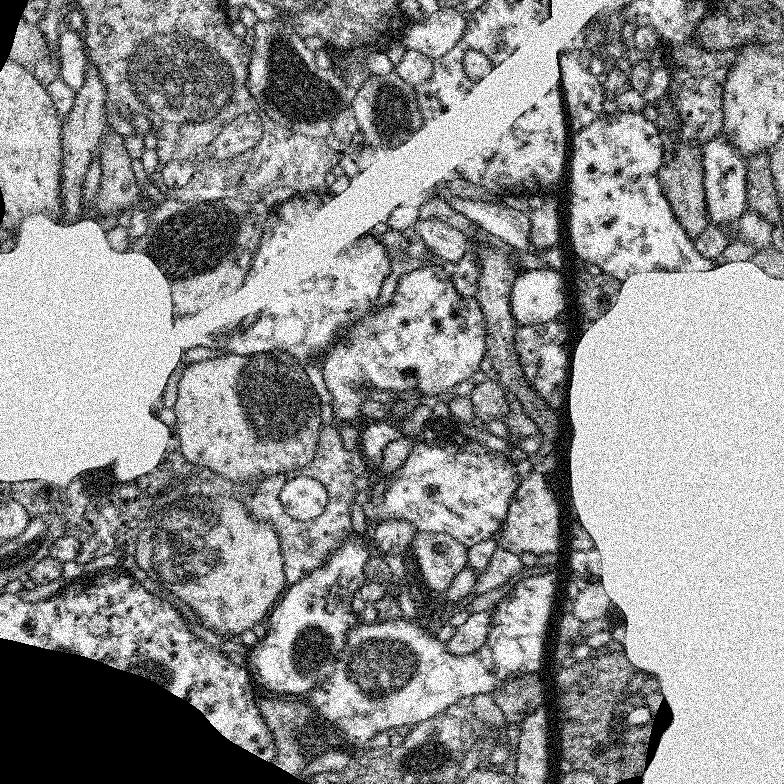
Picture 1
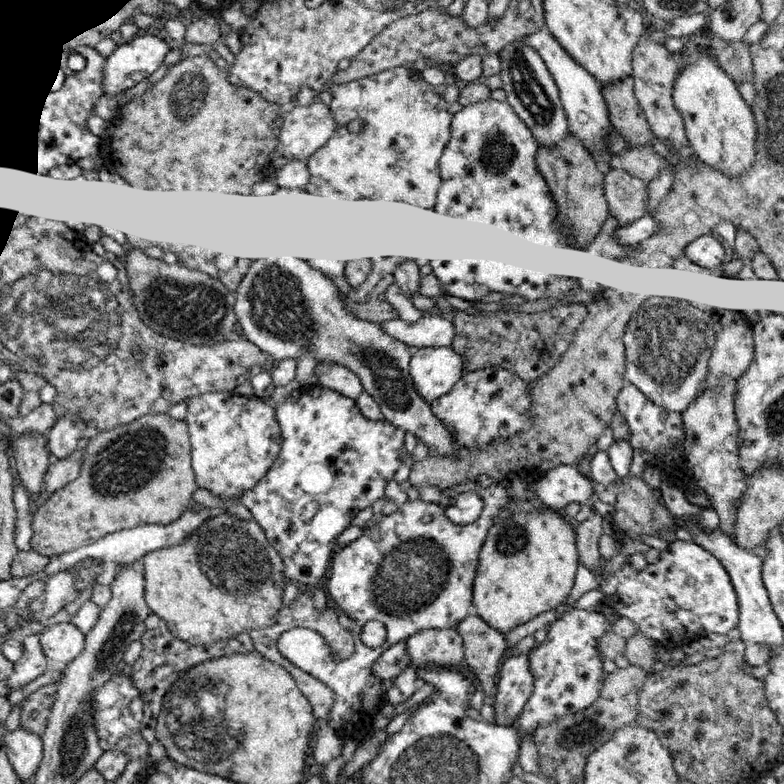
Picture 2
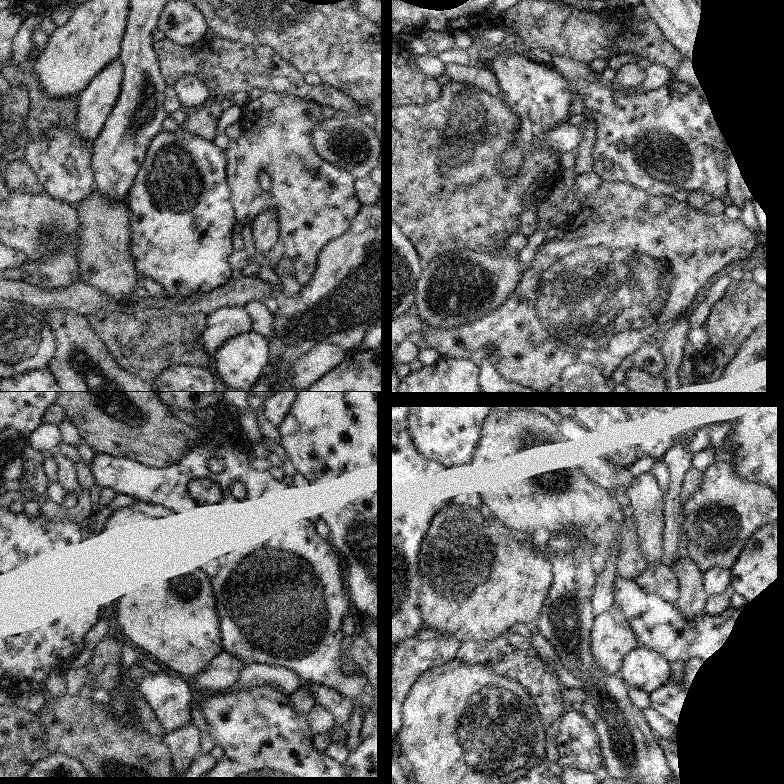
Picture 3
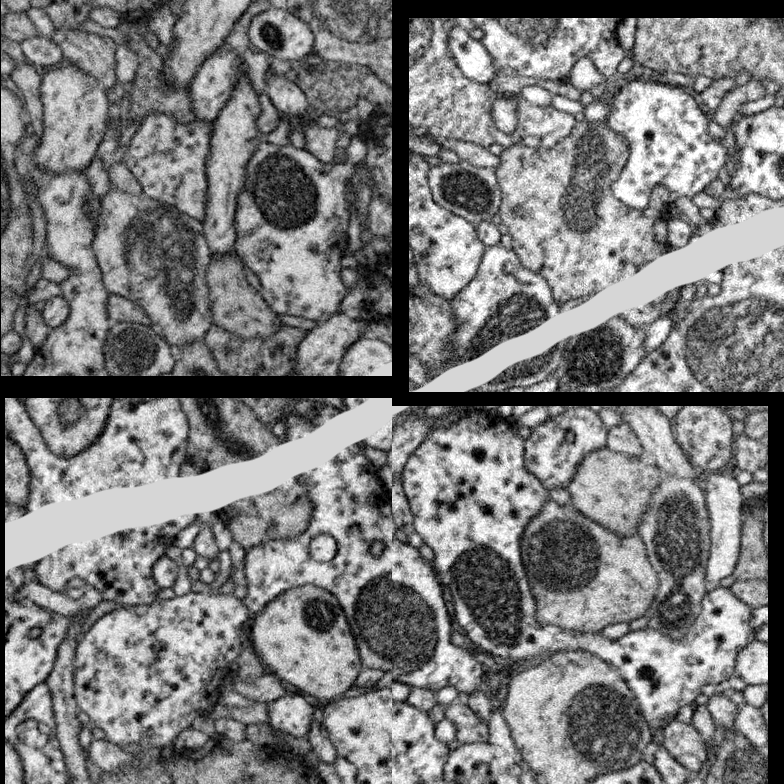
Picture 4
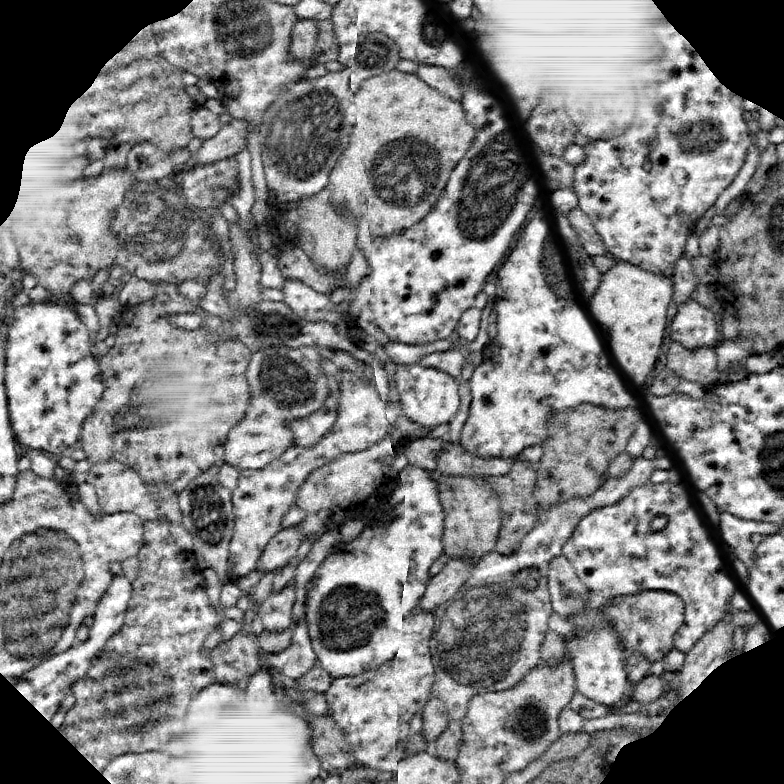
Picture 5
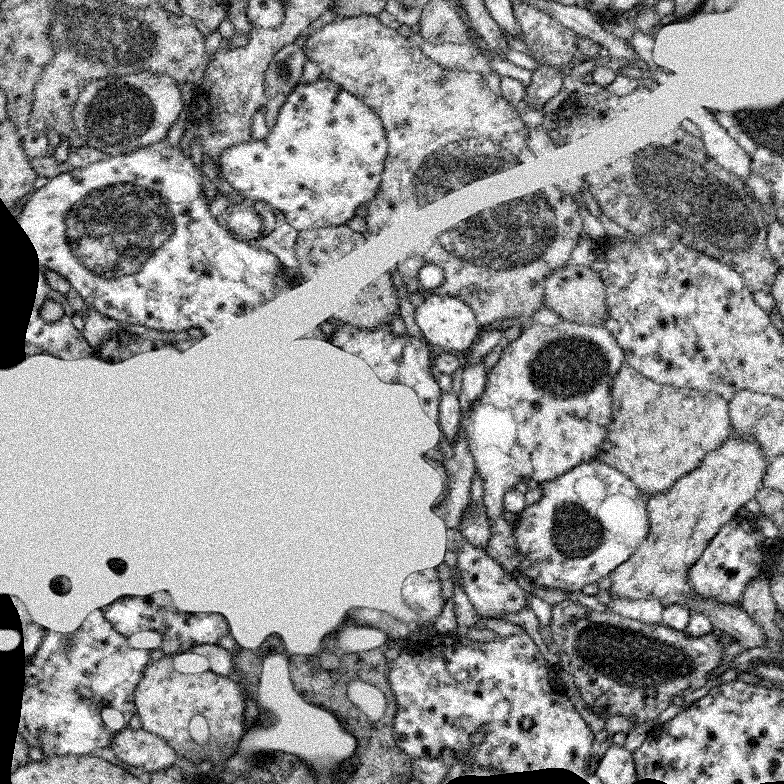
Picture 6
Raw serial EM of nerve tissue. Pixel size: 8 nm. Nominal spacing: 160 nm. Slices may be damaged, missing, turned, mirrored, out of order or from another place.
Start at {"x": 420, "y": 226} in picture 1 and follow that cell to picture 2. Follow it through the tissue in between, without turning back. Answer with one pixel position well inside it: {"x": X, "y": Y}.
{"x": 331, "y": 376}

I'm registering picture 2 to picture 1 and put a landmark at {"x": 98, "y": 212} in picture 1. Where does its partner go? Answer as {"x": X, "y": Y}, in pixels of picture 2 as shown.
{"x": 21, "y": 467}

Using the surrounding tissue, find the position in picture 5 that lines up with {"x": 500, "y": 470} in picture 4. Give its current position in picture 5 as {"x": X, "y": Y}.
{"x": 381, "y": 271}

